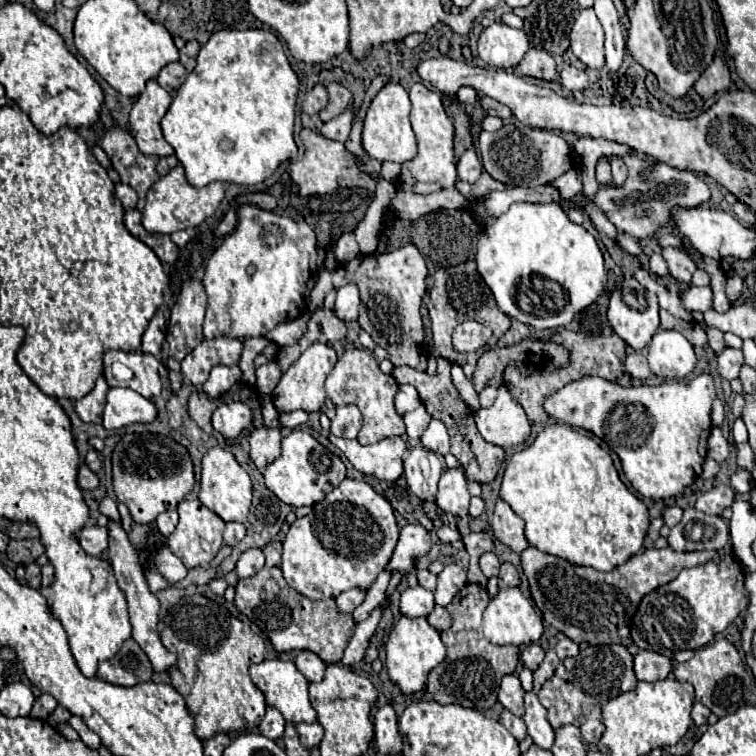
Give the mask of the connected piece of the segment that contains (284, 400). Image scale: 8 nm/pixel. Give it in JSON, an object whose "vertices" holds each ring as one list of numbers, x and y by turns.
{"vertices":[[313,343,311,347,307,347,301,357,283,373,279,385,273,391,273,403,277,407,277,411,295,411,295,409,303,409,303,411,319,411,321,405,325,403,325,377,329,375,329,371,333,369,337,361,337,353,331,345,327,343]]}

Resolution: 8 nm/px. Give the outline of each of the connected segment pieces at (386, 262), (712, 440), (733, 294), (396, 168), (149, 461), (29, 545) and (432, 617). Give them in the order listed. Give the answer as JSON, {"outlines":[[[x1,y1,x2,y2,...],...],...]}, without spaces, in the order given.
{"outlines":[[[409,243,395,251,381,253,381,255,359,255,357,259,339,265,333,273,323,269,318,272,315,289,309,297,309,311,315,311,323,305,323,297,333,287,341,287,345,283,355,283,361,293,361,311,359,311,359,325,373,337,377,345,381,345,389,353,389,361,395,367,413,367,417,371,427,369,427,351,423,347,423,321,421,309,425,297,425,277,427,265,421,257,419,249]],[[713,427,711,435,709,435,709,449,707,449,707,457,715,459,717,463,723,463,729,455,729,443,727,439,723,437,721,429,719,427]],[[733,275,733,277,729,277,729,279,727,279,725,291,727,291,727,297,729,297,729,301,731,301,731,303,737,299,737,295,741,293,741,289,743,289,743,279,741,279,739,275]],[[385,161,383,163,383,169,381,169,381,177,395,183,397,177,399,177,399,171,401,171,401,165,399,163,391,163,391,161]],[[125,433,113,449,113,489,117,501,125,503,135,523,151,523,159,513,177,507,193,489,193,463,183,445,165,435]],[[13,539,9,545,7,545,7,557,13,561,13,563,29,563,31,559,37,559,45,553,45,545,39,541,39,539]],[[435,605,427,619,429,619,429,623,431,623,437,631,445,631,445,629,451,627,451,615,449,615,449,611,447,611,445,607,441,607,441,605]]]}

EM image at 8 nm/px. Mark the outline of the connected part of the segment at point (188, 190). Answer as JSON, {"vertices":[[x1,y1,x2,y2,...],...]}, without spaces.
{"vertices":[[177,165,165,177,155,181,153,187,147,191,147,203,141,213,141,223,149,233,163,233,163,235,171,235,187,227,197,227,207,217,211,217,219,207,225,193,223,187,225,187,223,183,209,183,207,187,197,189,185,181,185,169]]}

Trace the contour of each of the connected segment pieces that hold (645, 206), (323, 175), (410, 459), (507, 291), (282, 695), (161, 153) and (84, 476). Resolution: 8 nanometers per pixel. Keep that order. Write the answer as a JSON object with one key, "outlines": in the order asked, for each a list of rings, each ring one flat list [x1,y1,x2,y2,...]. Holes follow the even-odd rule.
{"outlines":[[[625,155,625,165,629,167,629,179,625,181,625,187,601,187,595,203,607,213,609,221,617,227,617,231,625,231,631,237,651,237,659,227,669,221,669,207,695,207,707,203,711,197,709,187,691,171,679,171,665,163,639,159,633,155],[639,173,647,173,647,179,643,181]],[[307,127,301,131,299,137,305,145,305,155,303,159,291,163,289,173,291,173,291,179,299,185,301,195,305,197,307,195,331,195,345,185,361,185,367,191,375,191,375,179,357,167,357,159,345,149,343,143,327,139,319,131,313,131]],[[411,449,403,457,405,465,405,479,409,489,421,499,421,501,433,501,437,493,437,481,441,477,441,463,437,455,429,449]],[[513,203,511,209,497,217,479,237,477,271,495,295,501,311,525,325,537,329,555,329,571,323,575,313,589,307,603,293,607,273,603,267,603,253,597,239,587,233,583,225,569,221,559,203]],[[265,659,263,663,251,665,251,679,261,689,261,693,265,695,267,705,273,705,275,709,279,709,281,715,285,717,285,721,295,723,295,725,301,721,305,721,305,723,317,721,317,713,309,703,309,693,307,693,309,681,297,671,295,663,281,661,281,659,271,659,271,661]],[[155,79,147,81,147,89,137,97,129,115,129,129,141,153,155,157,165,157,173,153,173,147,163,139,159,127,169,105,171,95]],[[81,465,79,473,77,473,77,483,79,483,81,489,91,491,91,489,95,489,99,485,99,479,97,479,97,475,93,471,89,471,89,467]]]}

